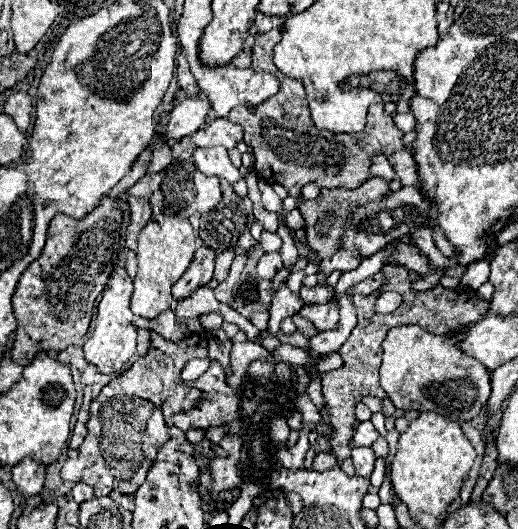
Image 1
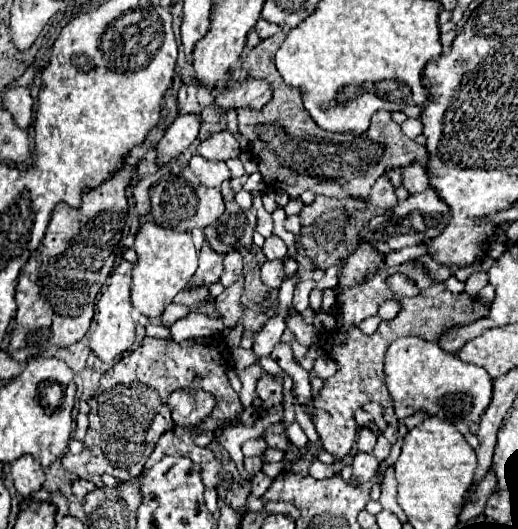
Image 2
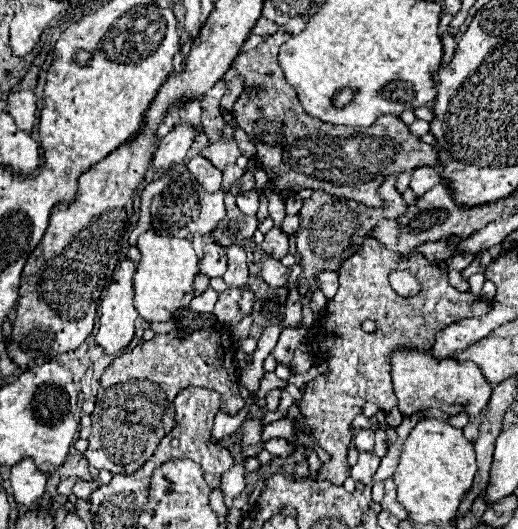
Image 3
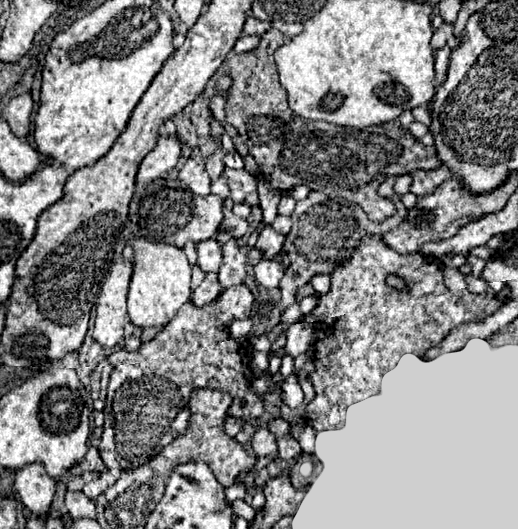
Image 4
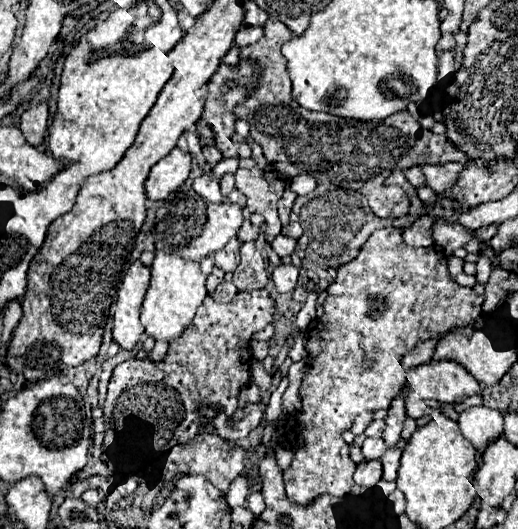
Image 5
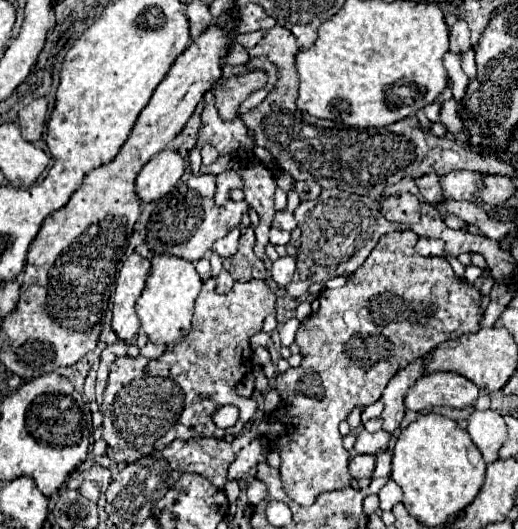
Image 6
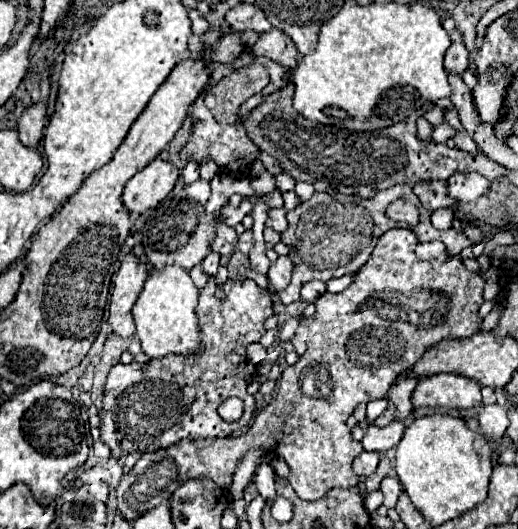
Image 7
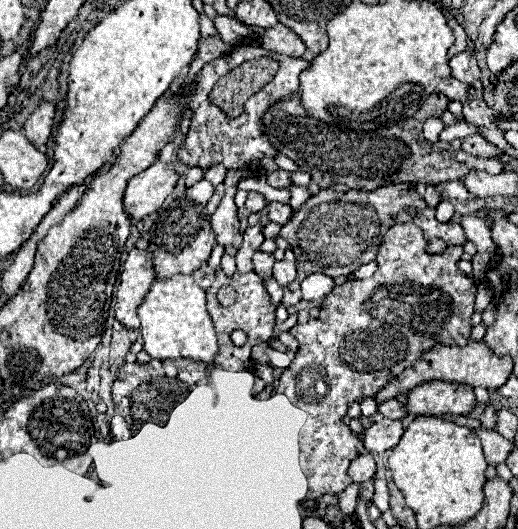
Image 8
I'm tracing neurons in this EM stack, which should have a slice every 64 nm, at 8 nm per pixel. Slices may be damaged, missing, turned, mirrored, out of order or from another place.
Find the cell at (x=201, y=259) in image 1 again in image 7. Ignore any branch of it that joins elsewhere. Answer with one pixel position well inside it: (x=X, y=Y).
(x=226, y=239)

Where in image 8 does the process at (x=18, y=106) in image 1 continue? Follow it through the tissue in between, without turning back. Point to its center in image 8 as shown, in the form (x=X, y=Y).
(x=38, y=129)

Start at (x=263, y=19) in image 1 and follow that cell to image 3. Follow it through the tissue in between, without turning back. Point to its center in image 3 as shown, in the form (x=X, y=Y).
(x=265, y=28)

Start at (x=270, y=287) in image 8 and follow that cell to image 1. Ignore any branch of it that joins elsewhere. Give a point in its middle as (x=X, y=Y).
(x=224, y=262)

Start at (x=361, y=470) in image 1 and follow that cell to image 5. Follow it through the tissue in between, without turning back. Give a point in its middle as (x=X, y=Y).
(x=369, y=474)

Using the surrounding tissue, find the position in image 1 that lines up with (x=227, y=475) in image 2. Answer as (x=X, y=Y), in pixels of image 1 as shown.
(x=226, y=468)

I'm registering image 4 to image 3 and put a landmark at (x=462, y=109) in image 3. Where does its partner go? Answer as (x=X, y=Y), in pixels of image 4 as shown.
(x=453, y=110)

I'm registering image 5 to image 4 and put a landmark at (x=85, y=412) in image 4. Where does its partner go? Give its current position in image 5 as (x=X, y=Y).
(x=81, y=420)

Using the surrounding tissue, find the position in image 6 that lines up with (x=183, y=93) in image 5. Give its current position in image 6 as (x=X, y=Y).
(x=178, y=86)

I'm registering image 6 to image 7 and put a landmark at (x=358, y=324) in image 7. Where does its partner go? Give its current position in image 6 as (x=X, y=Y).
(x=353, y=327)

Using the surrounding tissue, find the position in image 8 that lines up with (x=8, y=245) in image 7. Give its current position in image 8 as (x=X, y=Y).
(x=13, y=242)

